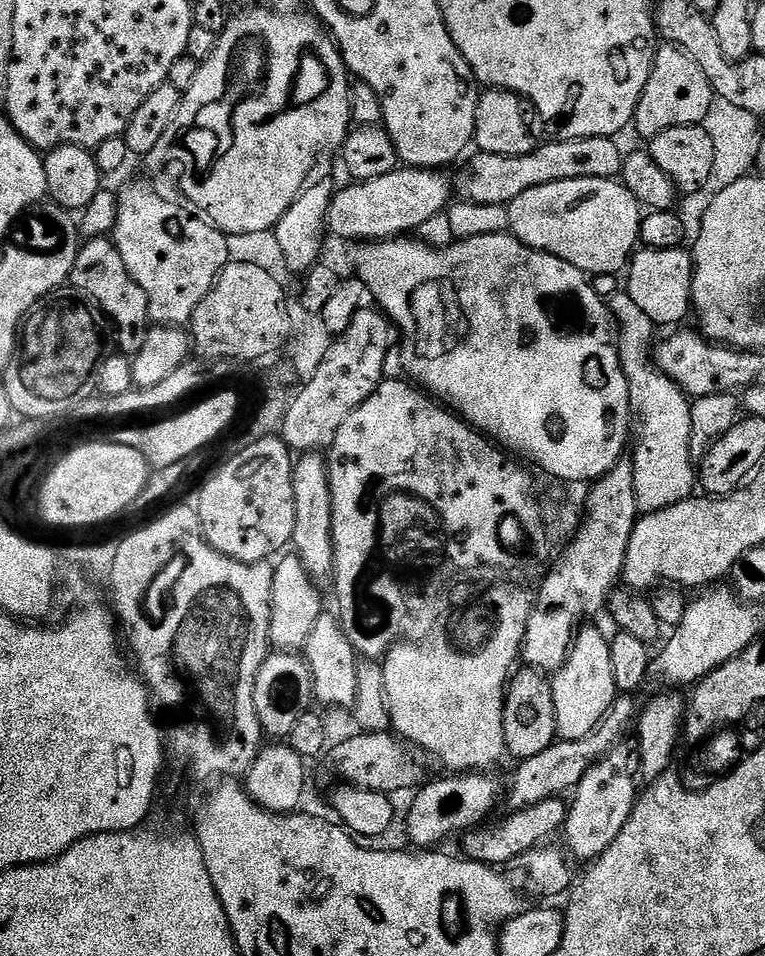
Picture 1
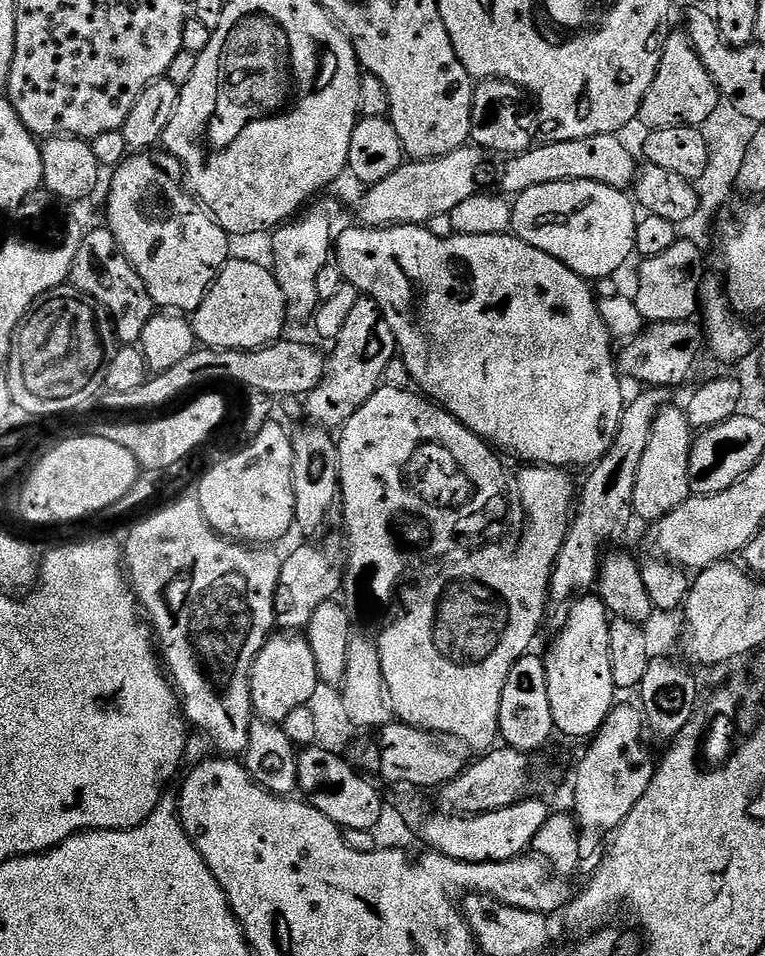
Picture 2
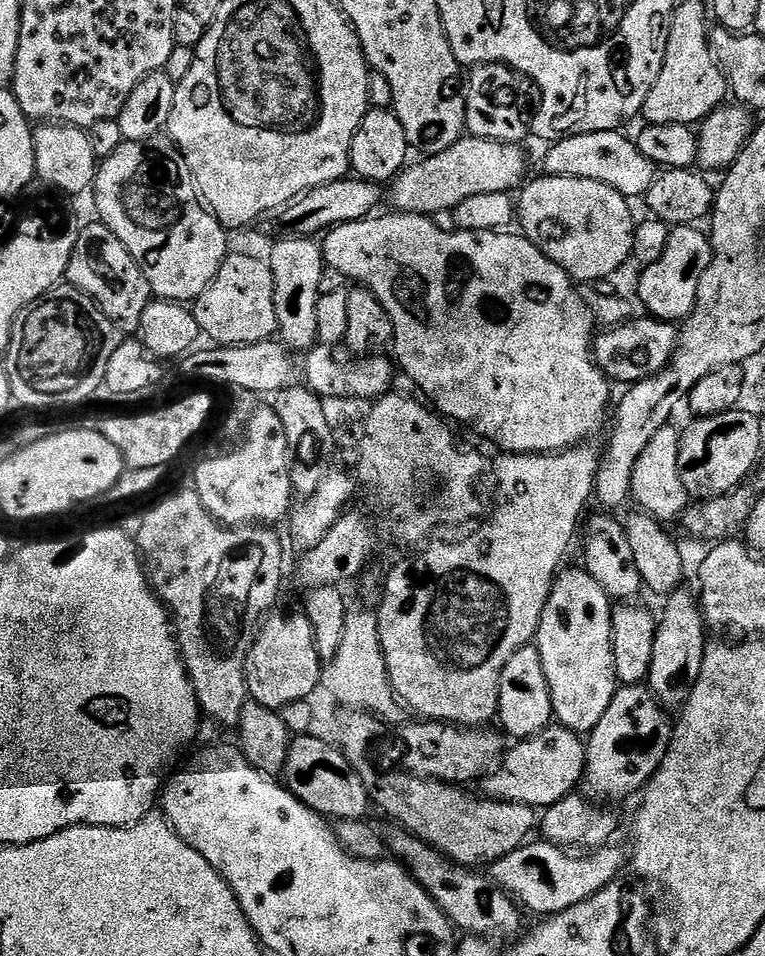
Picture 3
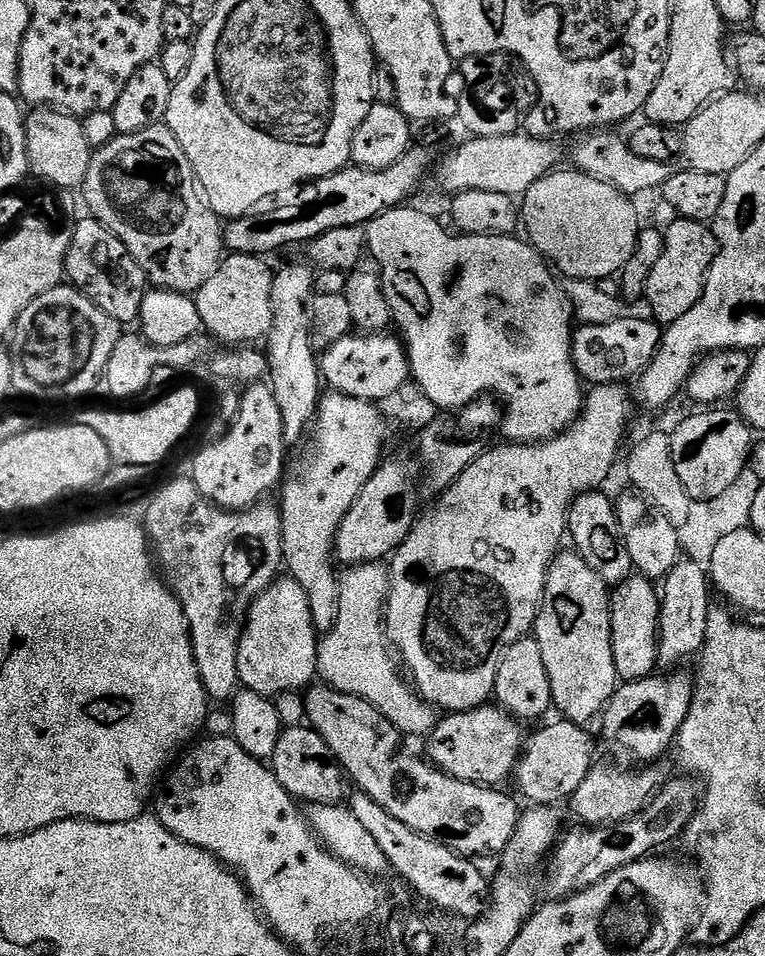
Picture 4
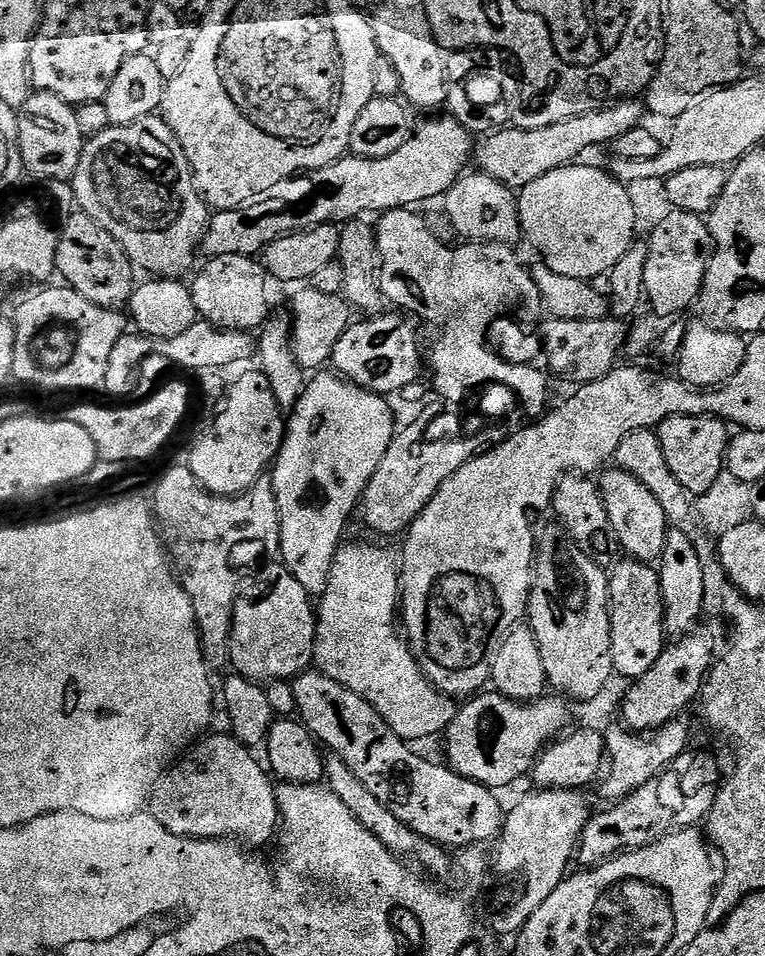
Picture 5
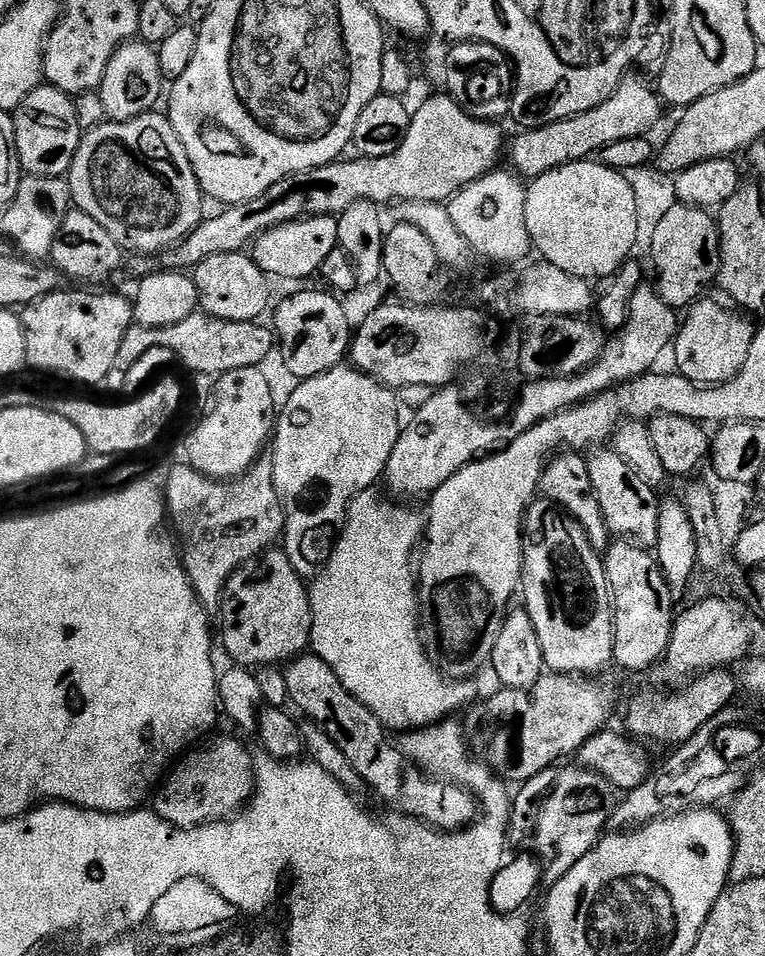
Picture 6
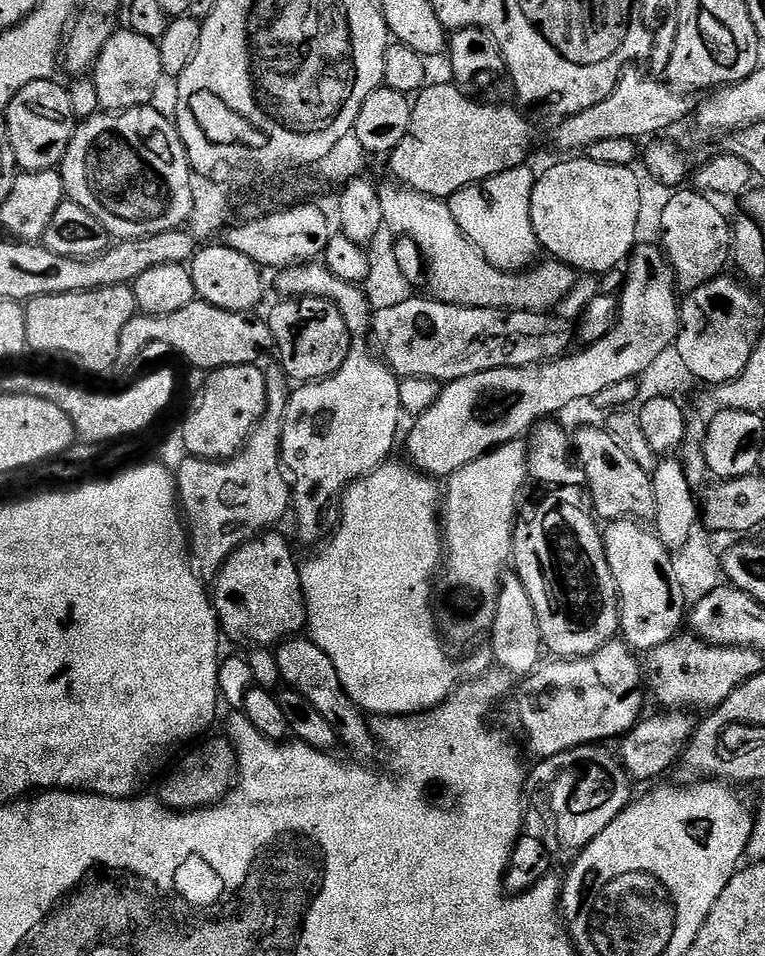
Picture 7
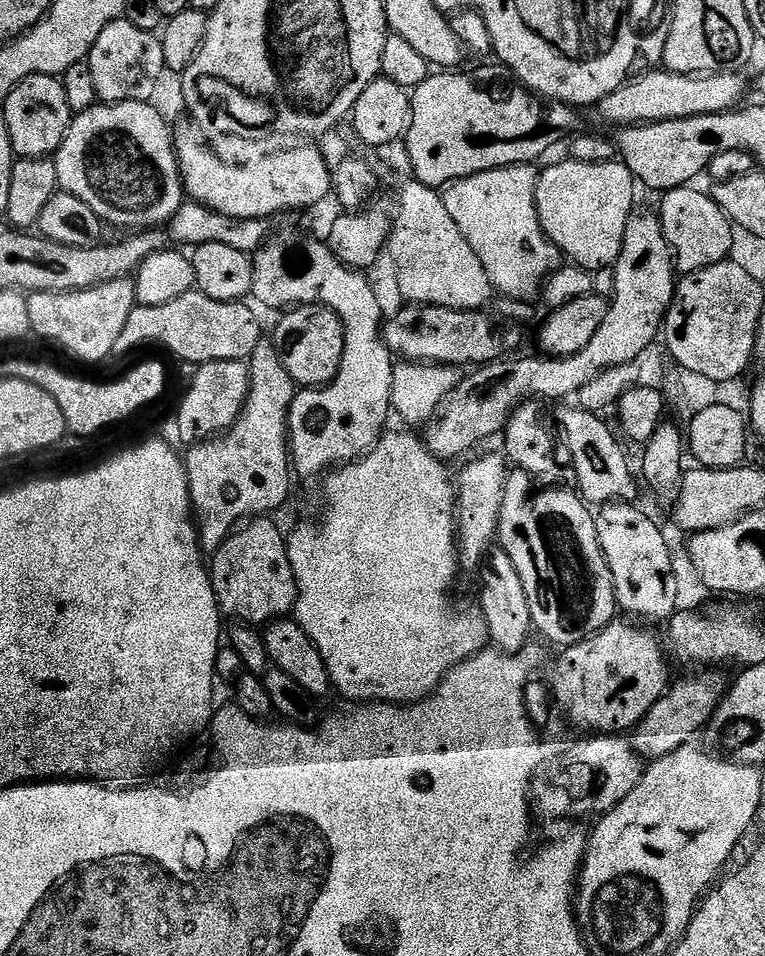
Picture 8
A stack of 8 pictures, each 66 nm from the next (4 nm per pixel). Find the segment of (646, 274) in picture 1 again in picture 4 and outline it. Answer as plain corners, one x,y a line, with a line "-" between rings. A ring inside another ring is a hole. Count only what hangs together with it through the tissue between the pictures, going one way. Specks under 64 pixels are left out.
683,218
673,221
668,229
663,229
662,252
658,262
654,262
654,270
650,270
650,278
646,282
643,295
643,299
648,300
652,307
651,315
664,326
673,324
675,320
682,318
682,314
686,314
686,310
695,306
716,257
716,235
707,223

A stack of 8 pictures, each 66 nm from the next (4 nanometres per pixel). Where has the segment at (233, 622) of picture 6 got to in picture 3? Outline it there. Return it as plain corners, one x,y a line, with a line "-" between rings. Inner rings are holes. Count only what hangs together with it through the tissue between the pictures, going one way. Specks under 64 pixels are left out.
269,615
256,633
256,640
246,658
246,682
253,701
262,707
279,710
290,702
309,699
313,695
311,692
321,687
322,661
307,616
276,615

